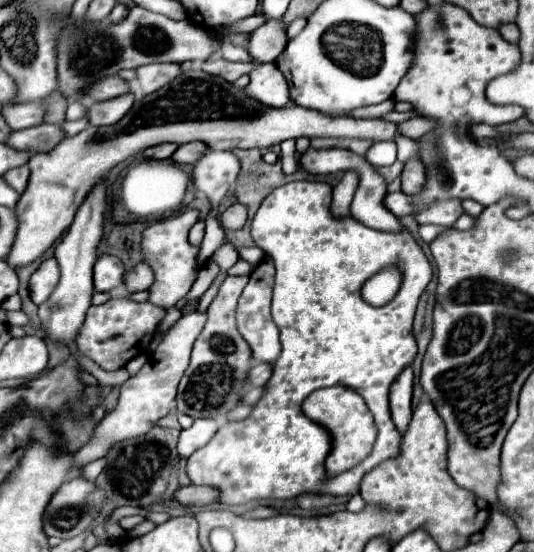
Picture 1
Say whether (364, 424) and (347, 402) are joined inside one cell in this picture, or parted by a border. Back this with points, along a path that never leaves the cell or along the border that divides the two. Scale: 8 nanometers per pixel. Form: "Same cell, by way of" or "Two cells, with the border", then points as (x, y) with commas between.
Same cell, by way of (354, 413)

